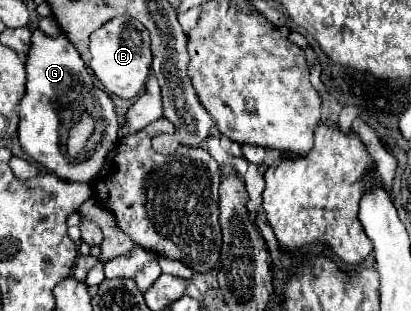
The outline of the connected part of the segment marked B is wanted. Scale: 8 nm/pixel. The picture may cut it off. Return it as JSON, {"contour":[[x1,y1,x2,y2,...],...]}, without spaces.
{"contour":[[118,16,106,22,106,26,100,26,90,36,90,68,94,76,100,80,104,90,108,94,116,94,120,98,132,100,136,98,150,76,150,64,152,64,152,50,150,50,150,34,142,22,136,18]]}

